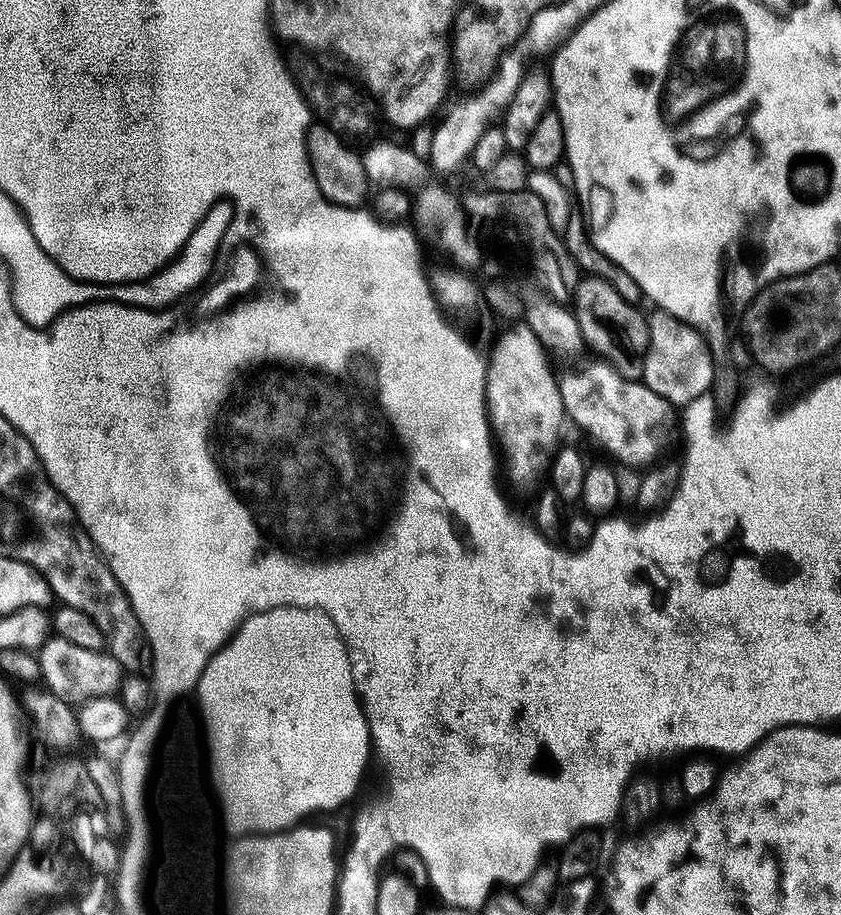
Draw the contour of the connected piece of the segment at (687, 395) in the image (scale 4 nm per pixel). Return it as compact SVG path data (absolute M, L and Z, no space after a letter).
M656 310L653 313L648 316L650 342L648 352L644 355L643 384L670 405L679 406L679 404L692 403L695 405L701 399L699 396L703 392L705 395L711 386L713 367L708 349L709 343L698 330L674 318L669 312Z

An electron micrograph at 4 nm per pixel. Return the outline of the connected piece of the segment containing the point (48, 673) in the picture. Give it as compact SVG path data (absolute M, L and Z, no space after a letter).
M53 635L38 649L38 659L47 691L67 700L73 706L80 706L87 700L115 697L126 680L125 669L120 667L111 652L86 650L85 647L68 642L58 635Z

